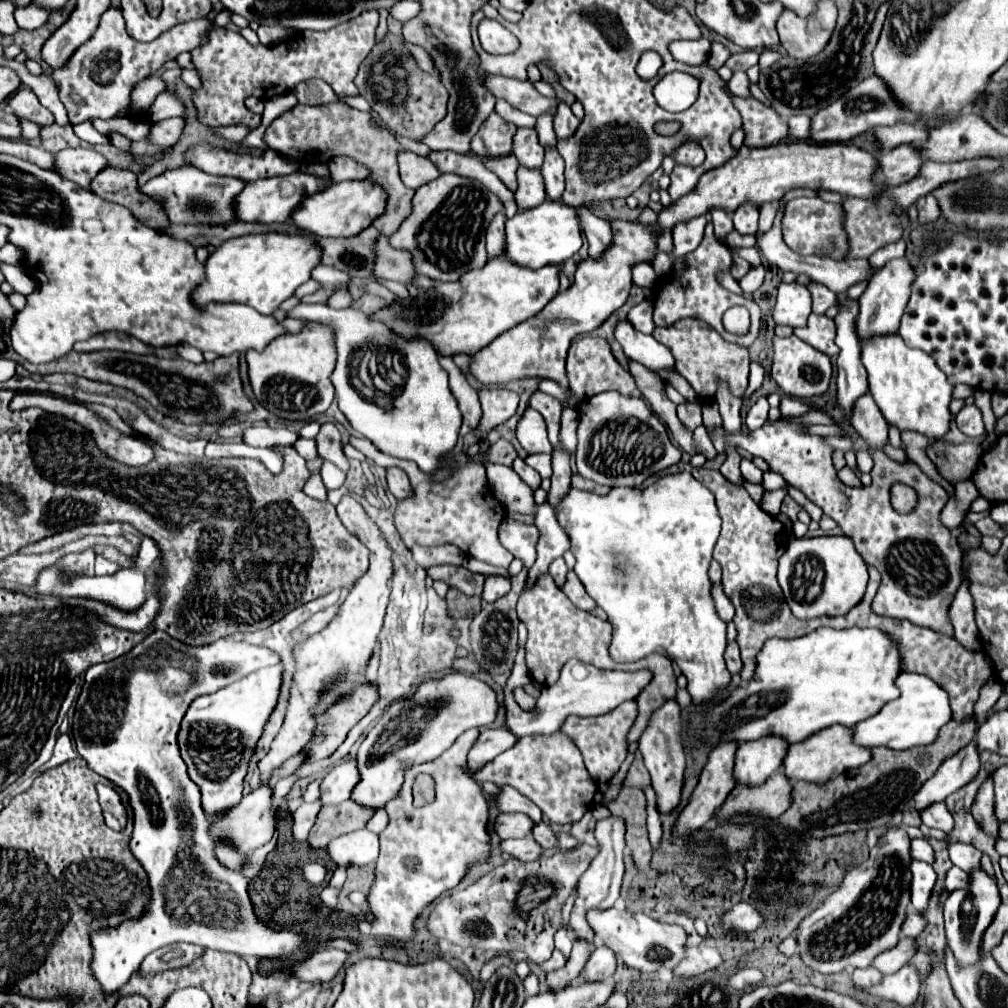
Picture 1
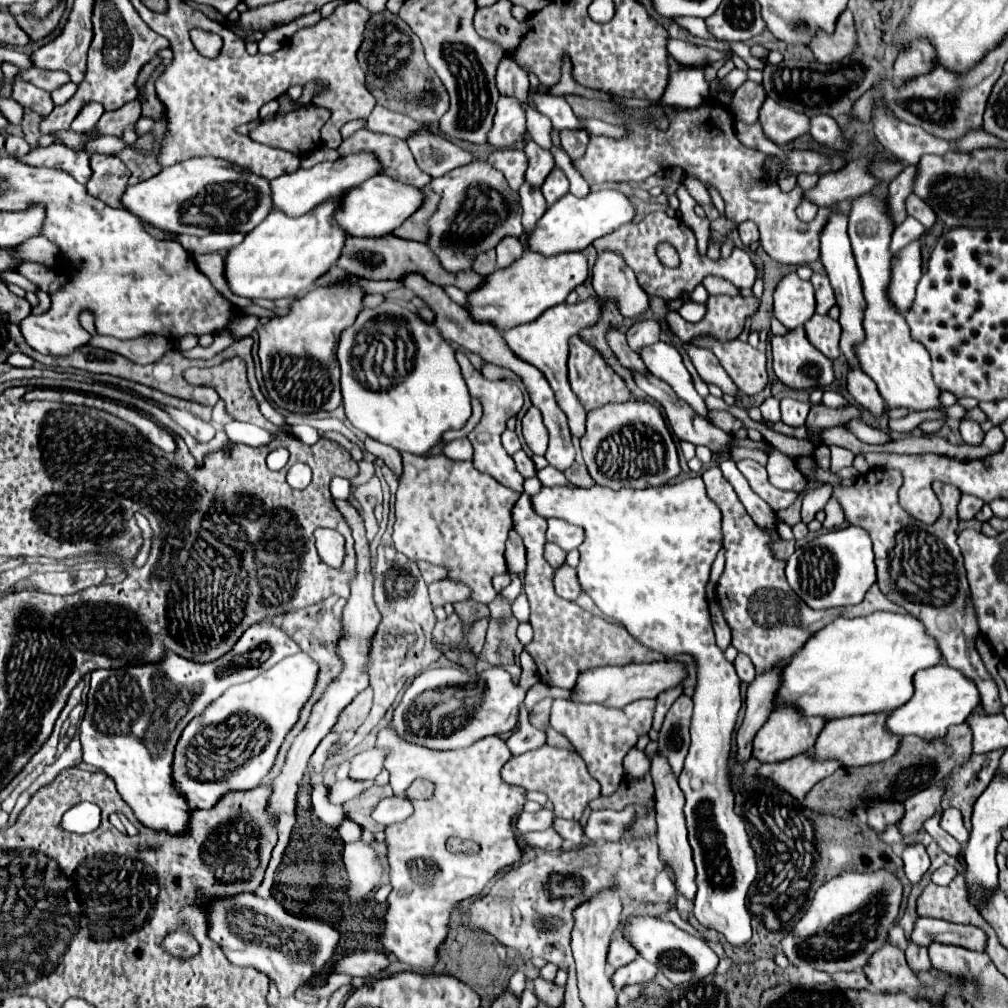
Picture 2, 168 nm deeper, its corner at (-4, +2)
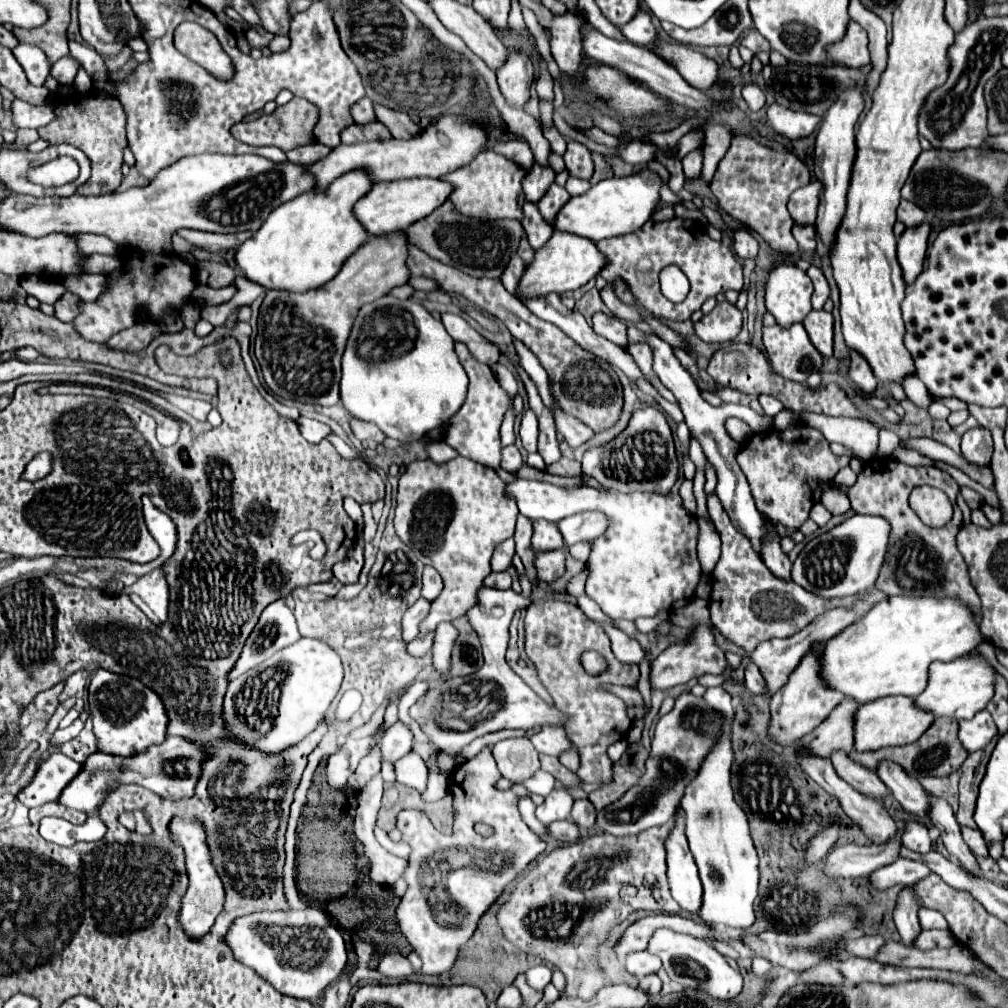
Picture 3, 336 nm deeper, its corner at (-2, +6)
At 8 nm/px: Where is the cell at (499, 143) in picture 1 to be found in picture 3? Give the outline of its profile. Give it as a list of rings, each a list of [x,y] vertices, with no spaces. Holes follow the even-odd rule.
[[[512,48],[510,60],[496,72],[498,76],[498,86],[502,96],[510,106],[524,108],[524,104],[530,100],[530,82],[534,78],[534,68],[528,64],[528,58]]]

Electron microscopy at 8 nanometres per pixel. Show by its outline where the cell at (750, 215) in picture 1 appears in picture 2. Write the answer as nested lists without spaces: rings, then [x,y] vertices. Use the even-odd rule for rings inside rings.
[[[744,222],[738,226],[738,238],[744,248],[750,248],[754,242],[758,242],[758,228],[752,222]]]

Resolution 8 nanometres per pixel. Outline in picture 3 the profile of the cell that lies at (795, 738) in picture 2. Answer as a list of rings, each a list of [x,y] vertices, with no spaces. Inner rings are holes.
[[[822,644],[814,648],[812,654],[806,656],[806,660],[802,660],[802,664],[792,672],[792,676],[788,678],[786,686],[782,690],[778,690],[772,698],[770,698],[770,722],[768,722],[768,738],[784,748],[794,746],[802,736],[810,734],[818,724],[822,724],[826,720],[826,716],[838,706],[842,704],[844,696],[842,692],[832,692],[830,688],[826,688],[818,676],[818,652],[820,652]]]

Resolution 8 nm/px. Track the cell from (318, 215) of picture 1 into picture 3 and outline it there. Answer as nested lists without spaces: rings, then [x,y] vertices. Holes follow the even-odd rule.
[[[410,178],[410,180],[394,180],[394,182],[376,182],[370,192],[362,196],[354,206],[356,220],[368,230],[370,236],[382,236],[382,232],[404,230],[412,222],[428,216],[436,210],[448,196],[450,184],[436,178]]]

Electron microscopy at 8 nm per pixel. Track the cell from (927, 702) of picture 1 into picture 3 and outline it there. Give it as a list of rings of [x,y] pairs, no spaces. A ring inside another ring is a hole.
[[[980,654],[974,658],[958,658],[952,662],[934,662],[930,664],[930,676],[926,690],[914,698],[916,708],[930,712],[936,718],[952,720],[970,720],[976,712],[984,710],[990,698],[994,696],[994,668]]]

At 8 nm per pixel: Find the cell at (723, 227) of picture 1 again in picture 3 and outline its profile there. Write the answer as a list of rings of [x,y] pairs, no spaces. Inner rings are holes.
[[[702,148],[696,149],[681,159],[686,178],[694,179],[700,176],[703,163]]]

